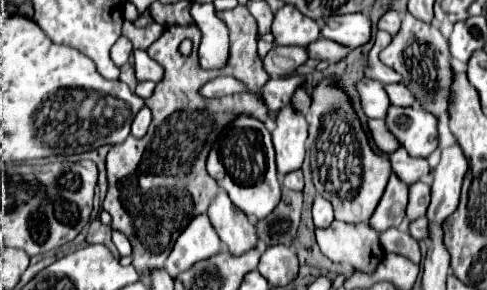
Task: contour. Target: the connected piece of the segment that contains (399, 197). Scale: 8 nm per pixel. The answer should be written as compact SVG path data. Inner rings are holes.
M396 174L390 176L390 182L386 186L386 192L370 218L370 224L378 228L378 232L384 232L388 228L398 228L406 214L406 200L408 200L408 184L404 184Z

